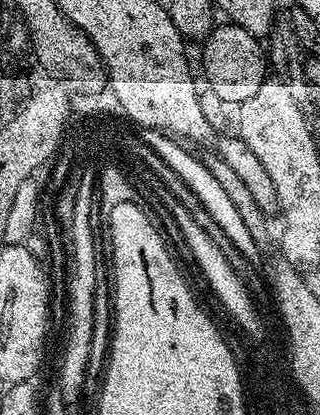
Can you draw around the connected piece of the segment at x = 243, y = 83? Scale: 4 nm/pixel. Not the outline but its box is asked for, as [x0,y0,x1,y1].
[203,22,266,105]

